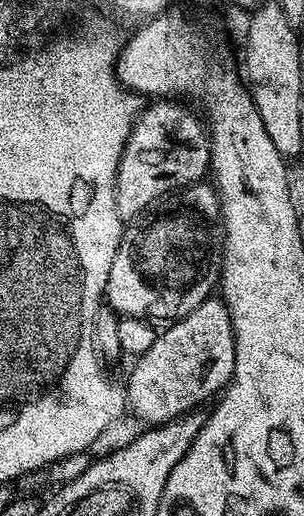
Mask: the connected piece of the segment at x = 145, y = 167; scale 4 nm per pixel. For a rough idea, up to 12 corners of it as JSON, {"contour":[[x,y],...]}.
{"contour":[[154,101],[116,173],[116,213],[137,220],[210,170],[189,106]]}

